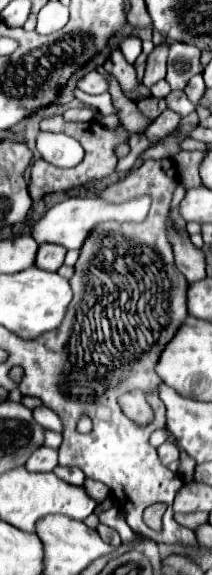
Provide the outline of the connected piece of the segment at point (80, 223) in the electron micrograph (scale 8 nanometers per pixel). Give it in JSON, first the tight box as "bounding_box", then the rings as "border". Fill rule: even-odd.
{"bounding_box":[32,196,152,248],"border":[[[138,196],[134,200],[122,202],[122,204],[110,204],[104,198],[66,198],[64,202],[52,206],[46,216],[34,224],[32,228],[32,236],[38,244],[44,242],[52,242],[52,244],[60,244],[64,248],[82,248],[82,244],[86,242],[86,238],[94,232],[94,228],[102,222],[142,222],[148,216],[152,198],[150,196]]]}

